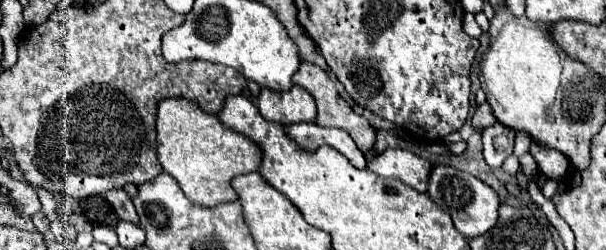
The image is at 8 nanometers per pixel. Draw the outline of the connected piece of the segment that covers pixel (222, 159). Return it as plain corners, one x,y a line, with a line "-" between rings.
168,98
160,102
156,132
158,160
164,172
174,176
184,194
198,206
216,206
236,200
236,192
230,186
232,178
254,172
262,164
262,148
254,140
226,128
218,122
218,116
204,112
188,98

